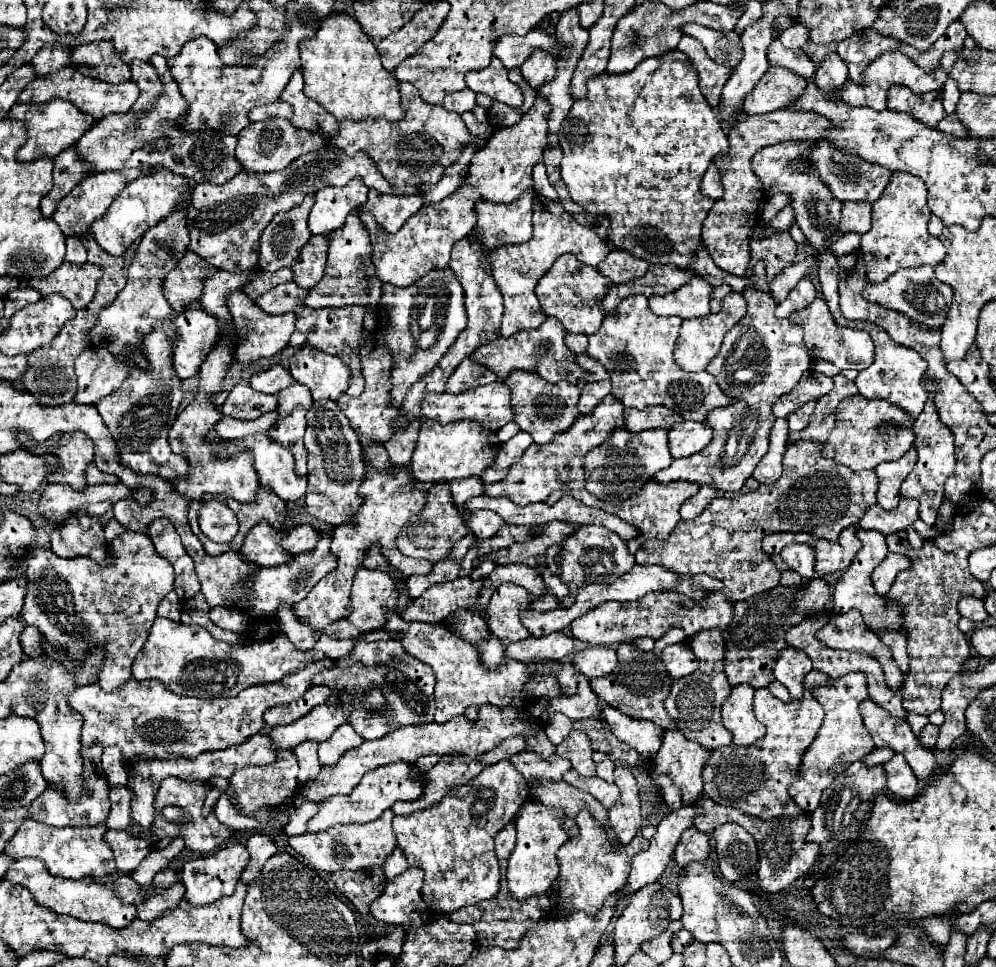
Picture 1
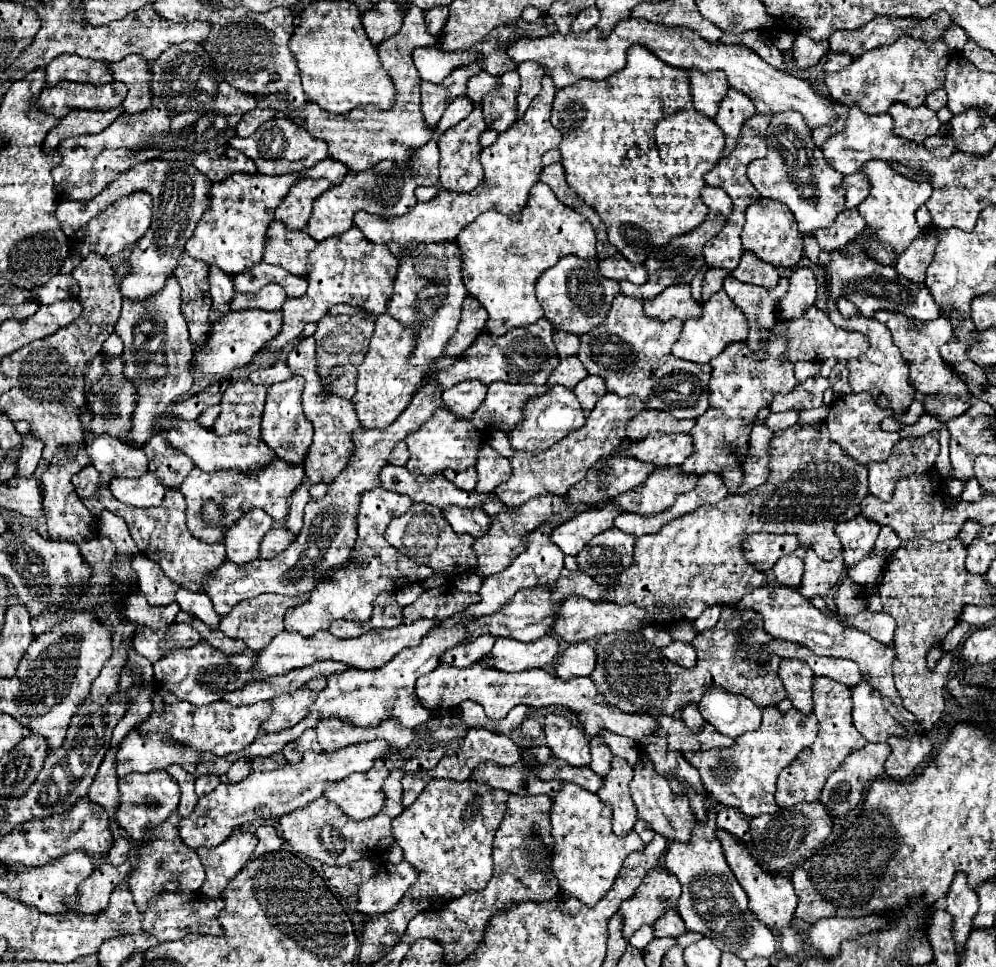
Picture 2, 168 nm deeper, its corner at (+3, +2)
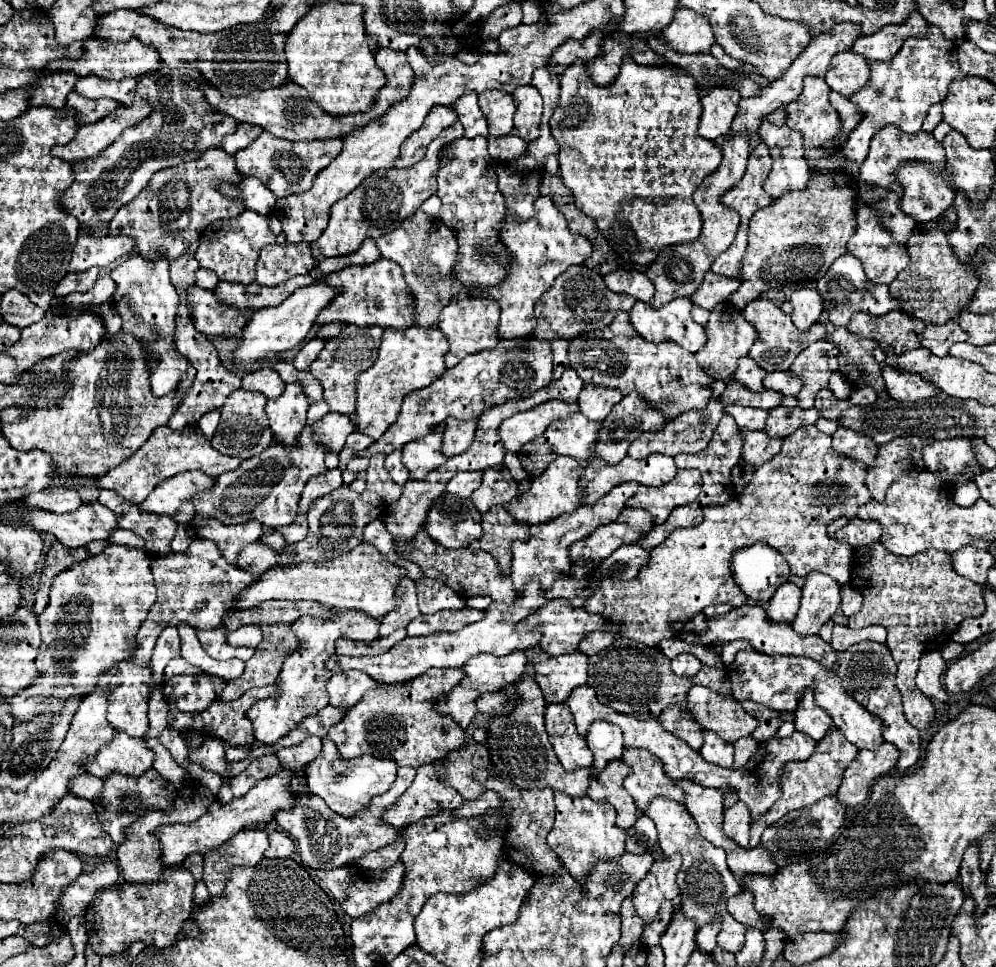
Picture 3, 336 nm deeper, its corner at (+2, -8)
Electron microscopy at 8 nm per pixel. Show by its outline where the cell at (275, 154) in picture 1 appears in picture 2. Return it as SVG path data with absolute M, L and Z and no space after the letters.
M275 117L267 123L263 123L251 137L233 137L231 147L245 153L249 159L255 161L257 171L265 175L283 175L283 173L295 173L301 169L307 169L309 165L315 165L317 161L327 157L327 143L311 137L301 125L295 125L293 121L287 121L287 117Z

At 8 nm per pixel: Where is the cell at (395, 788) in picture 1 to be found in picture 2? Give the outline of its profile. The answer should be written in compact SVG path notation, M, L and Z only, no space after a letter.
M379 759L367 773L353 773L339 783L331 783L325 789L325 797L335 803L349 819L369 819L385 805L383 781L387 777L389 771L385 769L383 759Z

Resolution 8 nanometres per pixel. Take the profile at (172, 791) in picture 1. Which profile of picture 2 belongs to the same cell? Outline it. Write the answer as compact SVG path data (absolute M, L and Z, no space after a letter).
M151 771L151 773L129 773L129 777L119 779L119 791L121 791L121 807L117 817L117 823L121 829L129 833L135 841L145 841L145 833L151 825L161 825L171 817L171 813L177 811L179 805L179 789L177 781L167 771Z

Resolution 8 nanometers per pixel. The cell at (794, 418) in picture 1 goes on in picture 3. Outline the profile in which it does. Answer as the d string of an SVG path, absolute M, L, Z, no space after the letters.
M740 429L740 437L744 439L742 459L756 465L756 467L760 467L768 459L772 459L782 447L782 439L772 439L764 431L744 431L744 429Z

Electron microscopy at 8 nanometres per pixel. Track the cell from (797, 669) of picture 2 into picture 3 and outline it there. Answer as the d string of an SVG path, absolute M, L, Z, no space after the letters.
M808 691L808 693L798 701L794 727L796 727L796 731L806 733L806 735L812 737L814 741L822 741L822 737L834 727L832 717L830 717L822 707L816 707L814 697L812 697L812 691Z

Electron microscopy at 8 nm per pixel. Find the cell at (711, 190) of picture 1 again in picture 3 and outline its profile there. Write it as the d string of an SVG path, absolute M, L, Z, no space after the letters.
M748 135L724 137L720 167L708 179L704 179L704 183L692 195L692 199L702 215L702 233L690 243L678 243L678 245L664 247L664 251L660 251L658 259L652 263L652 267L660 267L660 269L654 269L656 295L650 303L654 309L664 307L666 303L670 303L676 297L690 297L696 291L696 287L700 287L704 273L710 269L712 261L722 251L726 251L730 247L730 243L734 241L740 217L736 215L736 211L732 211L720 203L720 195L724 195L724 191L728 191L728 187L734 187L744 177L746 159L748 159L748 143L750 143Z

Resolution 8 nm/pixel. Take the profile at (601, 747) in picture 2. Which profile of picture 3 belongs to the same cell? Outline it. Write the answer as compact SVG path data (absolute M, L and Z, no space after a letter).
M596 721L592 727L588 727L586 743L594 753L594 765L598 771L608 765L608 761L622 757L624 751L624 741L622 741L622 731L620 727L614 727L612 723Z

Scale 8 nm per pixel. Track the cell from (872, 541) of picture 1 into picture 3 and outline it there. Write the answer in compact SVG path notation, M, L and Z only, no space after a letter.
M850 519L846 527L836 531L836 539L850 543L854 549L862 545L876 543L880 539L880 523L876 521L862 521L862 519Z

